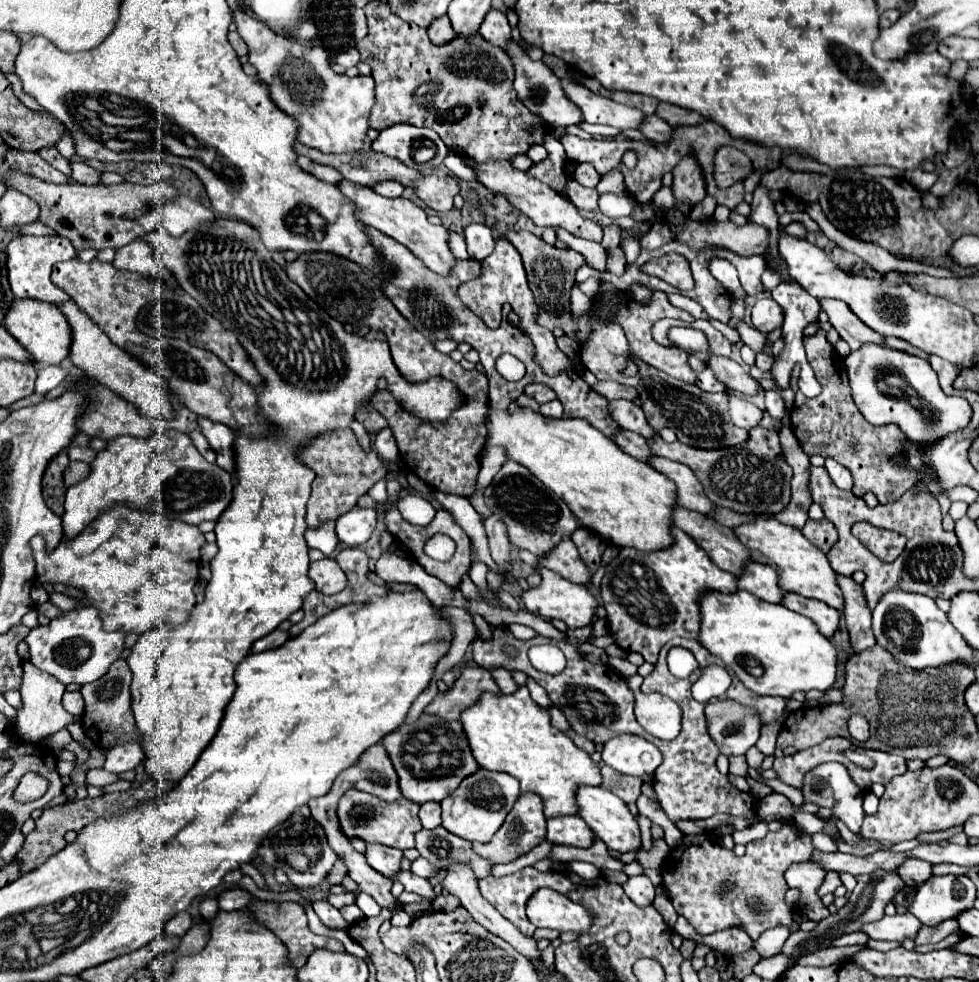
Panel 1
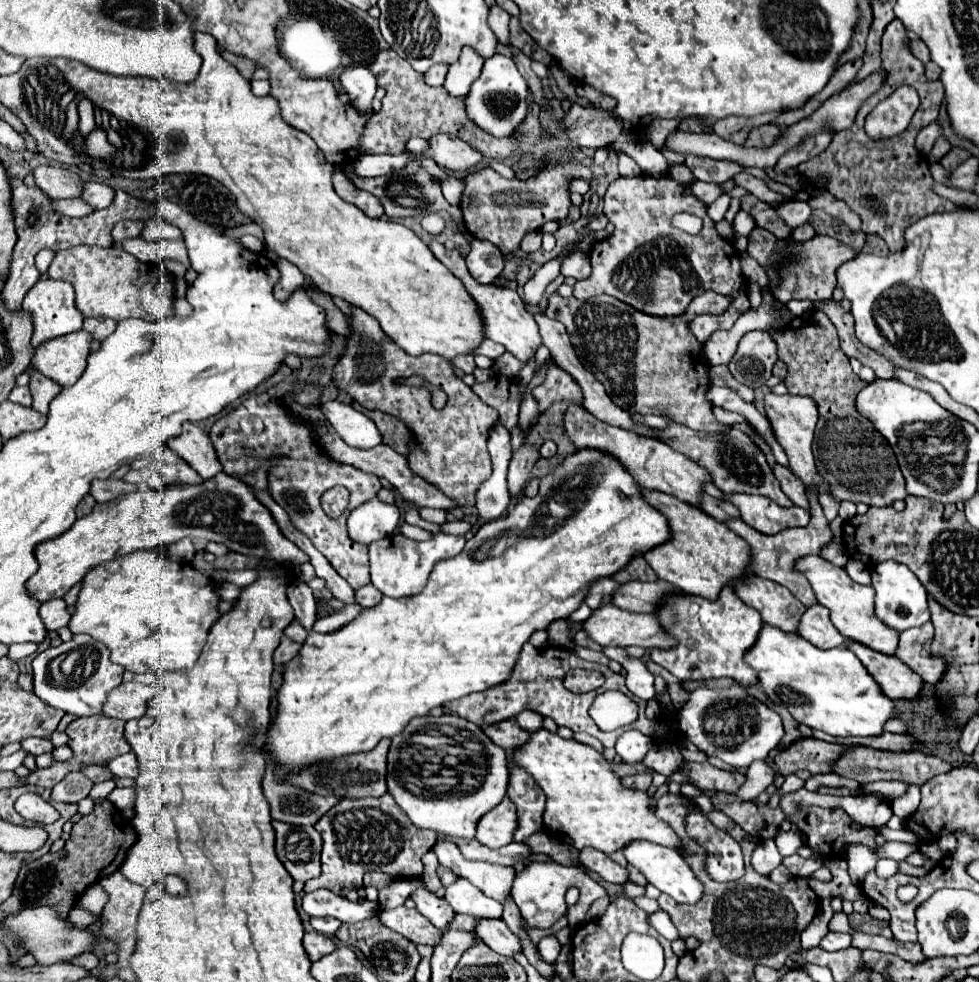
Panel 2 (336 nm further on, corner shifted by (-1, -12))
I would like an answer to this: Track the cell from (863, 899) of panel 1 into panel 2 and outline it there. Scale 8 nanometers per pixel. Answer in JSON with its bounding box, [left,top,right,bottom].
[875,860,897,878]

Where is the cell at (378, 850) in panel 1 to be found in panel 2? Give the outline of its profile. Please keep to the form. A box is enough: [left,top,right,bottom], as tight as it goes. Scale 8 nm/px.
[409,888,455,930]

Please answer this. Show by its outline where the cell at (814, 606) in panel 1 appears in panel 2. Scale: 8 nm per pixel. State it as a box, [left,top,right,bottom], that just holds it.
[845,640,923,702]

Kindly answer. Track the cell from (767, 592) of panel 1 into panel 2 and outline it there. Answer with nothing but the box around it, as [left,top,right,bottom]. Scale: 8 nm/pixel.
[797,604,845,648]

